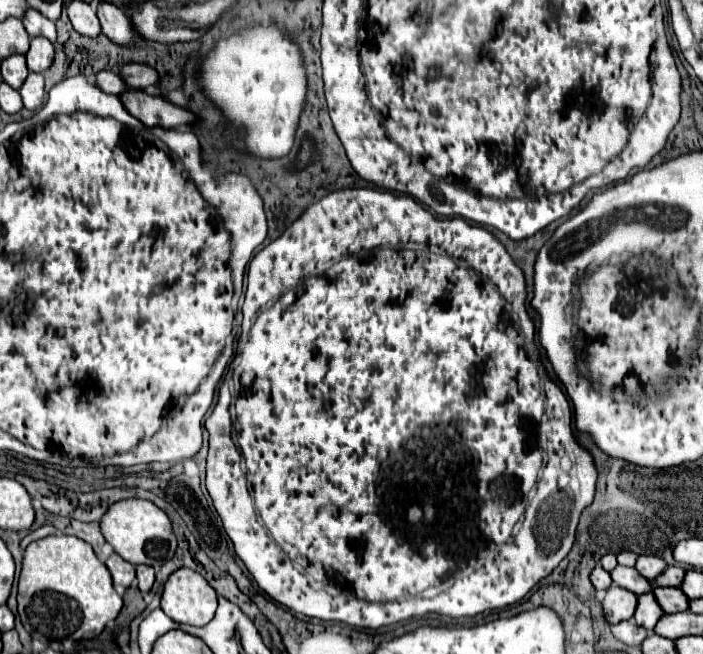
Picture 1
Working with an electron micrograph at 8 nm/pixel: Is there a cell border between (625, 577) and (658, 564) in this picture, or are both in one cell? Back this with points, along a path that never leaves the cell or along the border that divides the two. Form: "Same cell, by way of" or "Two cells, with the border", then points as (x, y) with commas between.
Two cells, with the border (635, 567), (639, 571), (639, 574), (641, 574), (641, 576), (644, 576), (645, 578), (647, 578), (647, 580), (650, 581)

